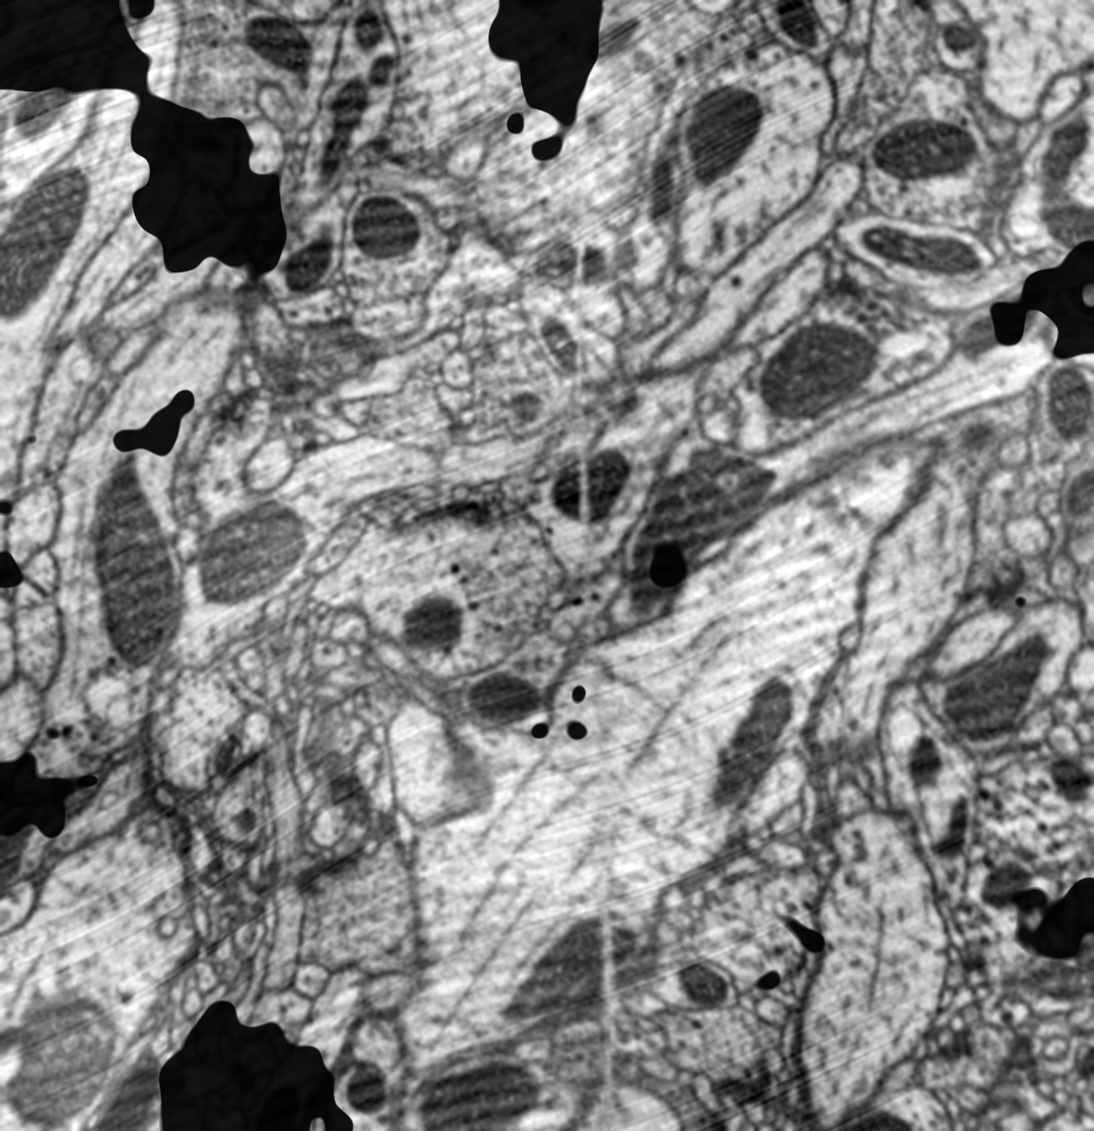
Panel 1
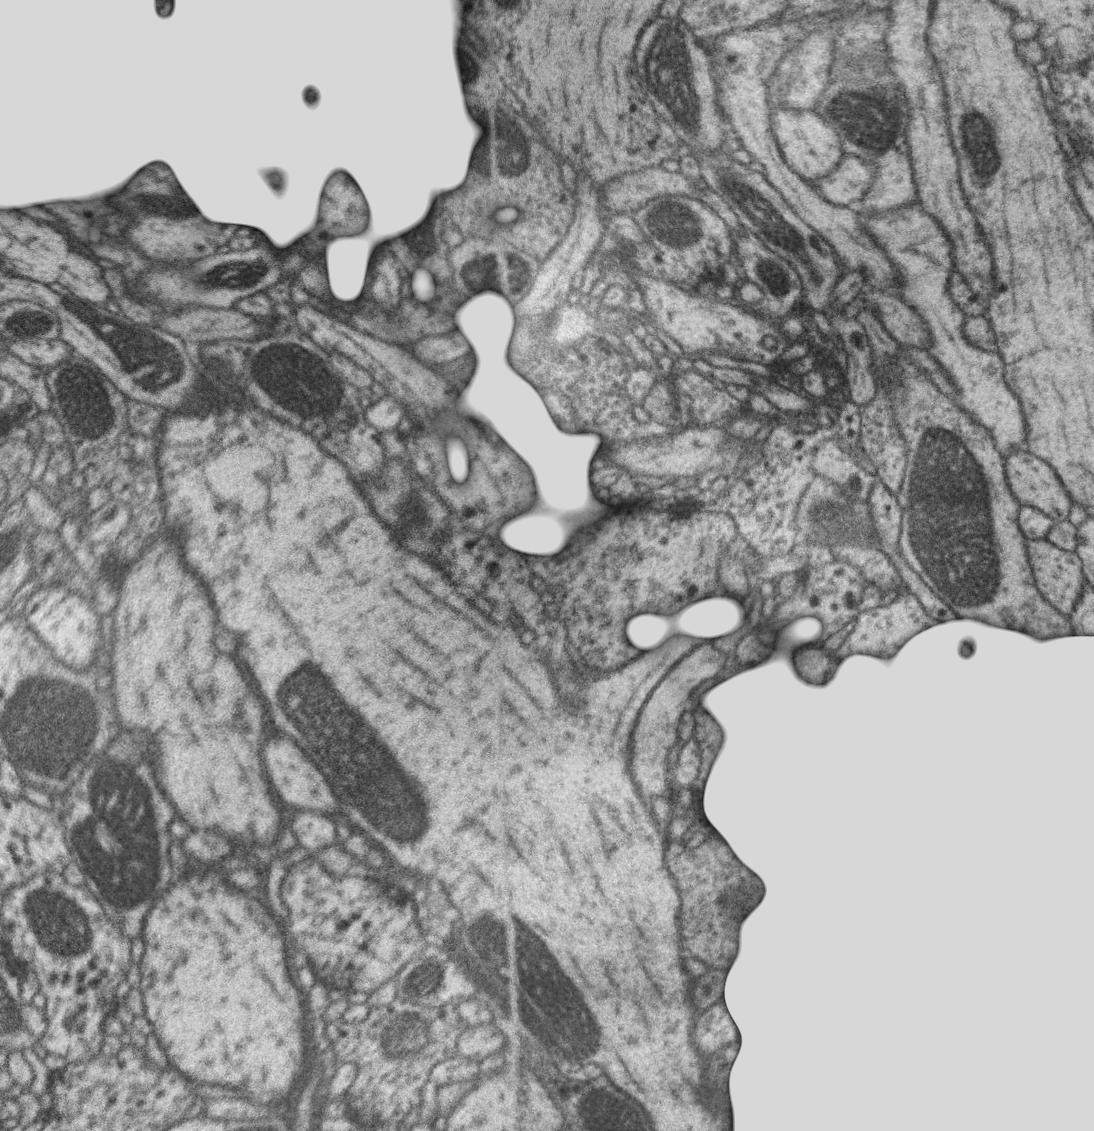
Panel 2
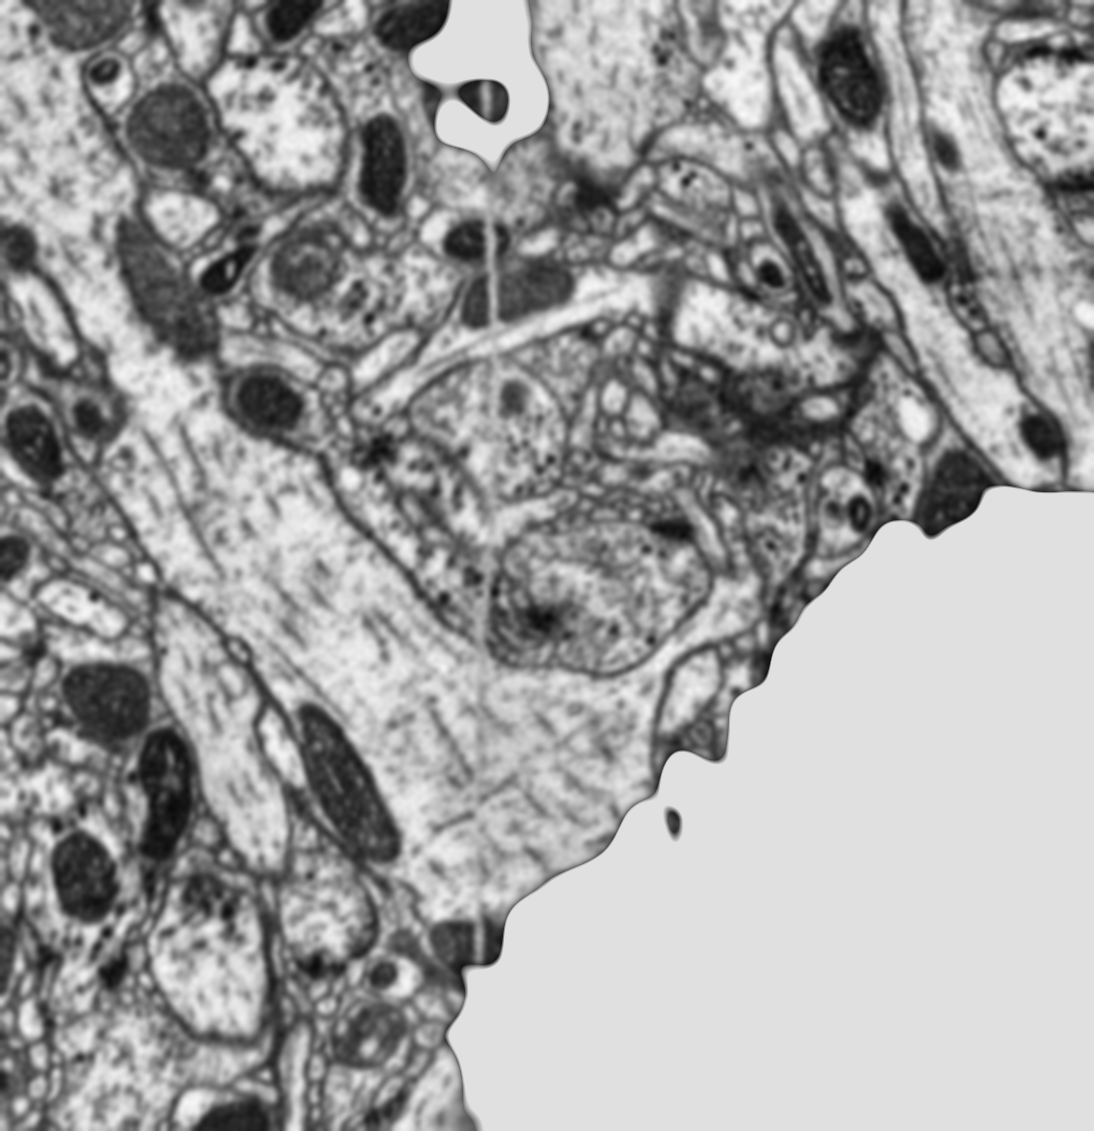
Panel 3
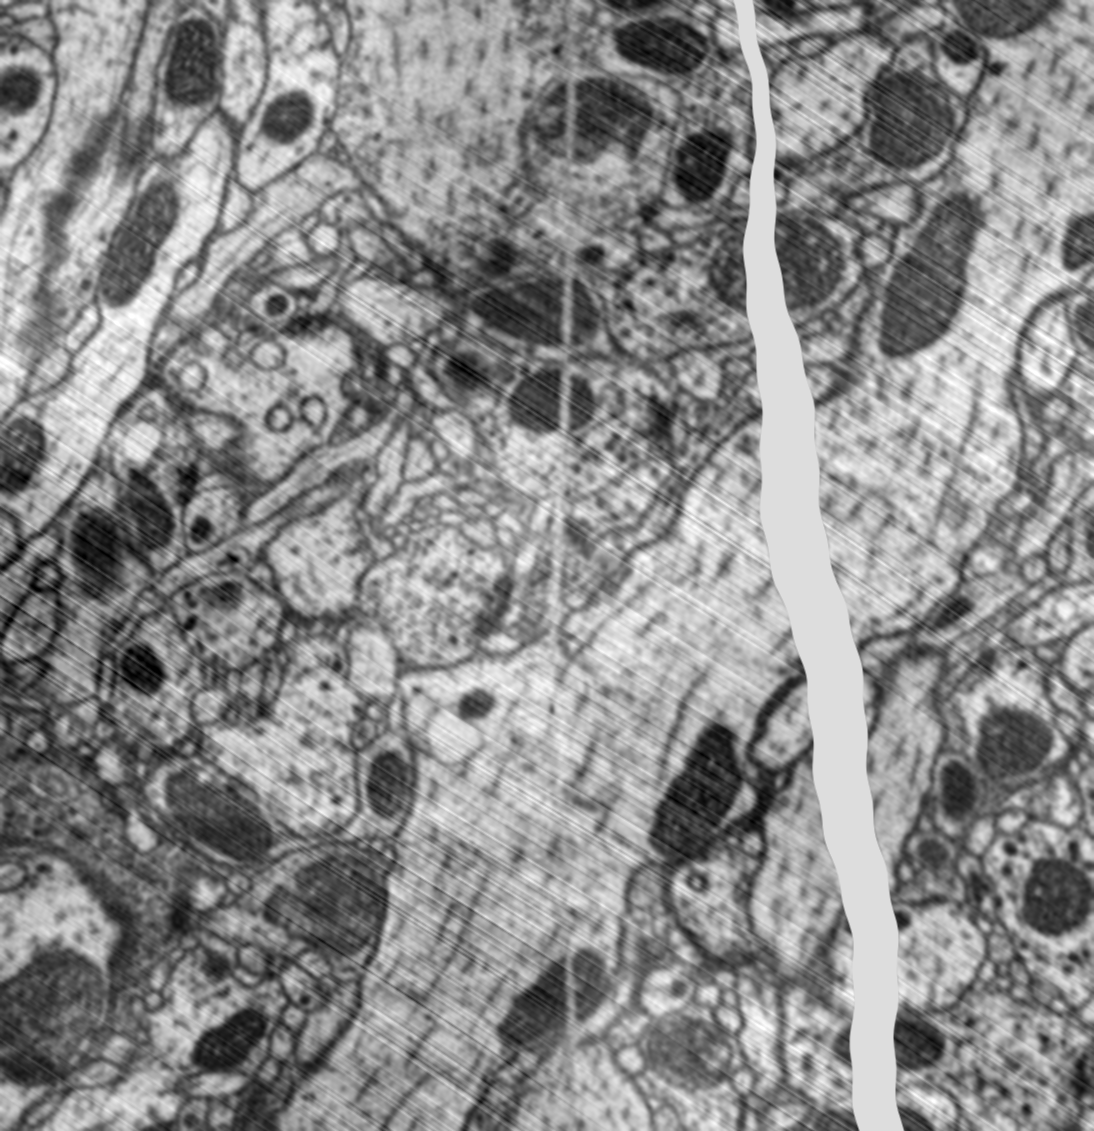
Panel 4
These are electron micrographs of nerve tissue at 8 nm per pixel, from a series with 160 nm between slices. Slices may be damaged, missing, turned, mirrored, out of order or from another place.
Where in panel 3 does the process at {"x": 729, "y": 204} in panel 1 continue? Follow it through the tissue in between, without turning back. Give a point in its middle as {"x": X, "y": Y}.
{"x": 279, "y": 113}

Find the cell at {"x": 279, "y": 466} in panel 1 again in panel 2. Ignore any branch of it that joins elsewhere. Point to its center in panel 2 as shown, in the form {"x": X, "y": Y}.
{"x": 830, "y": 460}

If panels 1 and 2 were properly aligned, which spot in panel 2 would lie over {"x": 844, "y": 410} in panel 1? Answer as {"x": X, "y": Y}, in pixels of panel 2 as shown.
{"x": 281, "y": 417}

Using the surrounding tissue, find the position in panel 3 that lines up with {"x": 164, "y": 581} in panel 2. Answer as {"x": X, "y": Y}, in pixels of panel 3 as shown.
{"x": 175, "y": 595}

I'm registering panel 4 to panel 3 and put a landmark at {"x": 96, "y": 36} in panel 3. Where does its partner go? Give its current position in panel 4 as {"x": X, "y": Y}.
{"x": 980, "y": 17}

